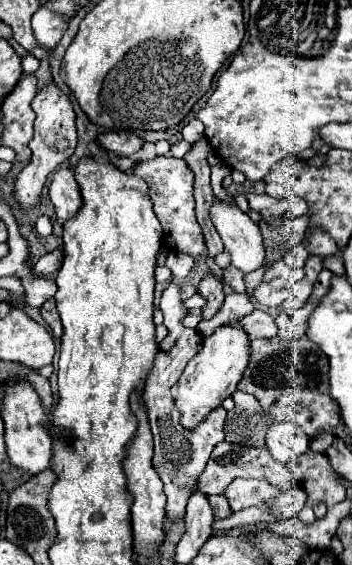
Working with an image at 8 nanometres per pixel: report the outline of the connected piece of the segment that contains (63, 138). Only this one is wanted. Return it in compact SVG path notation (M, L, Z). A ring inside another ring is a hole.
M54 83L42 85L32 101L32 109L36 111L34 121L34 137L30 141L32 159L30 163L20 171L16 179L16 199L24 209L32 209L38 203L38 197L42 193L42 187L46 185L46 179L52 171L56 171L64 161L70 159L70 155L76 149L76 125L74 125L74 111L72 101L68 95L64 95Z

